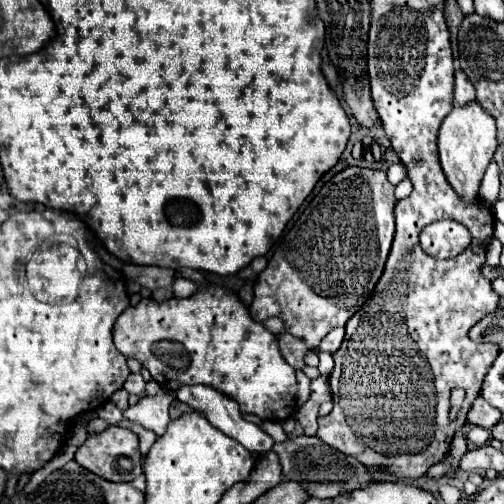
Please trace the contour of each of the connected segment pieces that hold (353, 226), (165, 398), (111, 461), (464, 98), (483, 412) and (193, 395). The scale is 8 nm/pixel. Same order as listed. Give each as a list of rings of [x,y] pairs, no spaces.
[[[346,168],[342,172],[338,172],[330,182],[326,182],[320,192],[312,198],[312,202],[306,206],[306,210],[300,214],[300,218],[292,224],[292,228],[284,234],[284,238],[280,240],[280,246],[276,248],[276,252],[272,254],[272,258],[268,260],[268,266],[260,272],[260,276],[254,284],[254,296],[252,303],[249,307],[251,317],[256,322],[264,322],[266,318],[270,316],[276,316],[284,322],[284,328],[286,332],[290,332],[292,336],[304,340],[304,344],[312,350],[318,350],[322,338],[336,326],[344,326],[348,322],[348,318],[352,318],[362,306],[364,306],[364,300],[372,294],[372,288],[376,286],[376,282],[380,280],[382,276],[382,270],[384,270],[384,264],[386,264],[386,258],[388,258],[388,252],[390,252],[390,246],[392,246],[392,238],[394,238],[394,206],[396,206],[396,198],[394,198],[394,186],[388,182],[386,178],[386,172],[382,170],[370,170],[370,168]]]
[[[158,392],[156,396],[144,396],[136,406],[130,406],[126,410],[128,420],[140,422],[144,428],[152,430],[156,436],[162,436],[166,432],[166,426],[170,424],[168,406],[172,402],[170,392]]]
[[[110,426],[100,434],[88,436],[88,440],[76,452],[76,462],[82,468],[110,482],[132,482],[136,476],[142,474],[142,454],[138,450],[138,436],[128,428]]]
[[[462,70],[456,72],[456,88],[454,88],[454,102],[456,106],[466,106],[476,98],[476,92],[472,88],[472,82],[468,76],[464,76]]]
[[[478,396],[466,414],[466,422],[490,430],[500,420],[500,416],[502,416],[502,412],[498,408],[490,406],[482,396]]]
[[[198,384],[198,386],[184,386],[184,388],[180,388],[180,390],[176,392],[176,396],[178,396],[180,402],[184,402],[184,404],[188,404],[190,408],[202,412],[212,426],[216,426],[216,428],[218,428],[220,432],[224,432],[226,436],[238,440],[246,450],[250,450],[250,452],[254,452],[254,454],[264,454],[264,452],[268,452],[268,450],[274,448],[276,442],[272,440],[272,436],[266,434],[260,426],[256,426],[256,424],[252,424],[252,422],[246,422],[246,420],[240,416],[238,404],[236,404],[234,400],[228,400],[228,396],[222,396],[222,394],[216,392],[214,388],[208,388],[208,386],[202,386],[202,384]]]

